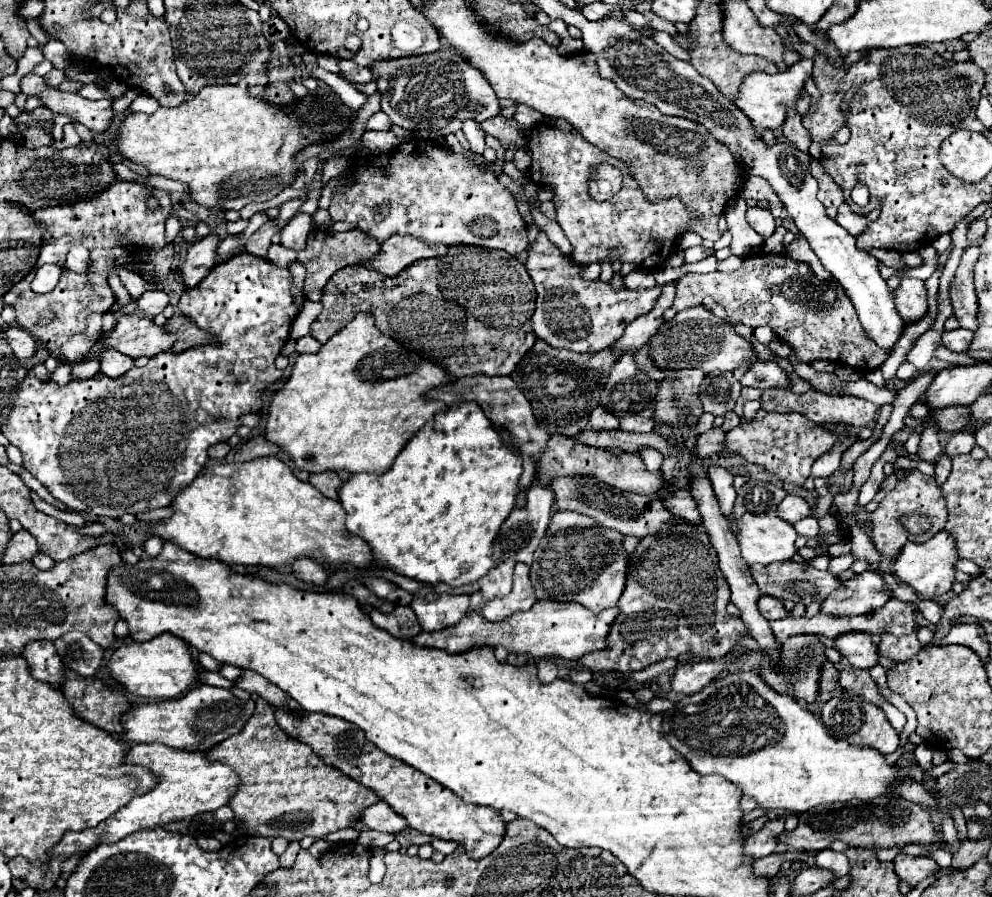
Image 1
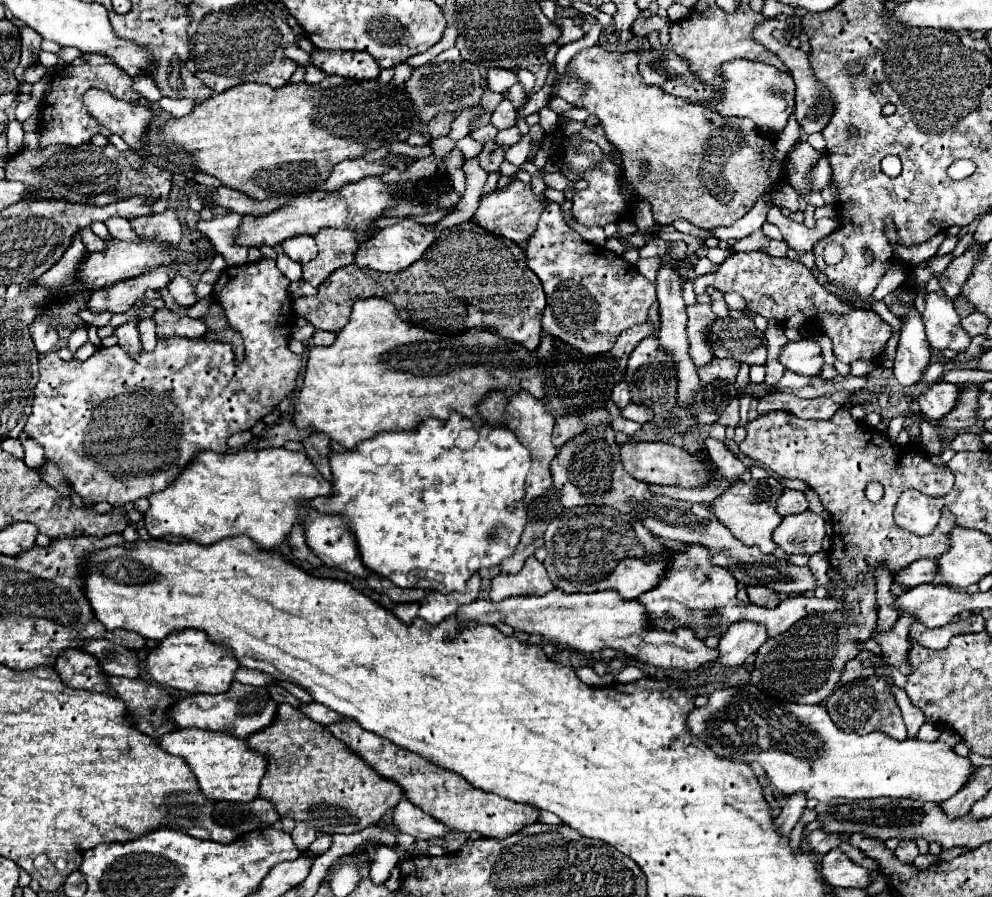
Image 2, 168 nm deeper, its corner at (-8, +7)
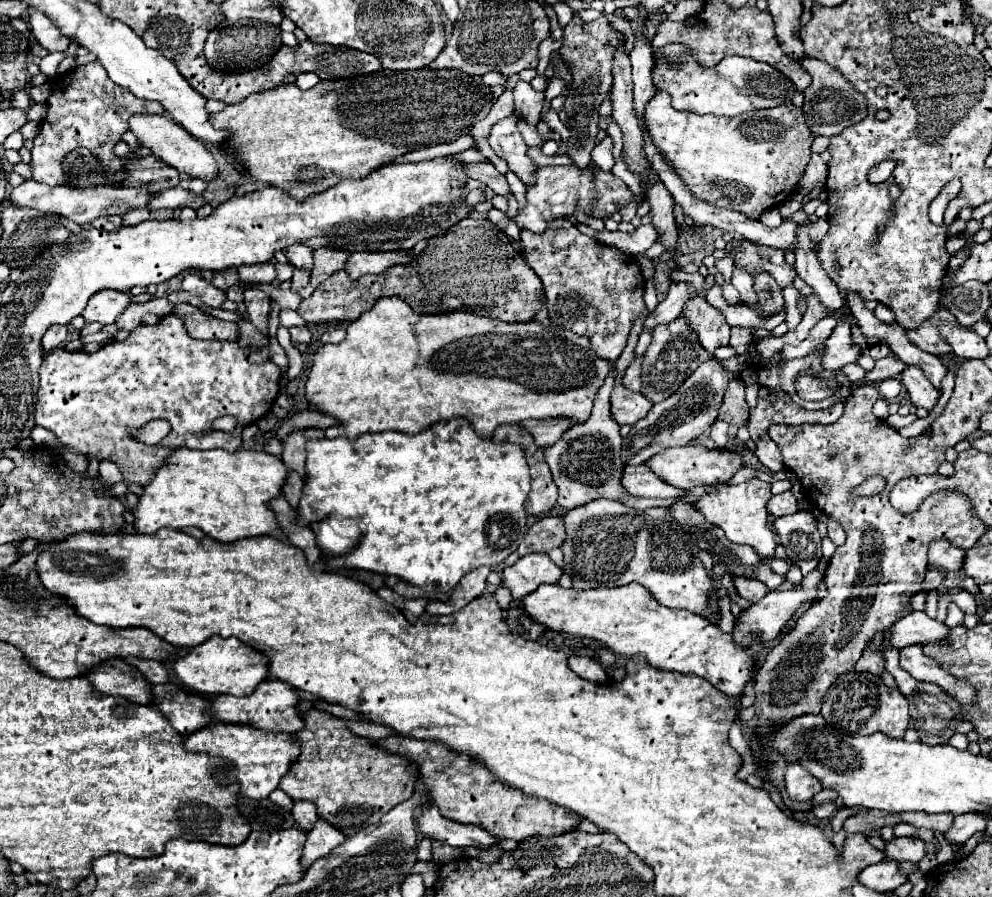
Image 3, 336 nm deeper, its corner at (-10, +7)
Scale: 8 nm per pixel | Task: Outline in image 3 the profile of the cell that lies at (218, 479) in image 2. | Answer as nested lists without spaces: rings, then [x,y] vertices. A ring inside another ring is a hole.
[[[180,448],[164,462],[154,480],[144,486],[144,494],[136,510],[132,510],[134,526],[140,534],[154,534],[160,528],[182,530],[196,526],[220,542],[270,534],[278,528],[278,520],[268,508],[268,500],[282,494],[288,472],[288,466],[268,452]]]

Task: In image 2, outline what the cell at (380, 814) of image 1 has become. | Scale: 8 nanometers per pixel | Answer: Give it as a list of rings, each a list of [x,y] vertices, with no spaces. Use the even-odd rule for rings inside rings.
[[[402,798],[400,804],[394,808],[392,816],[394,826],[404,832],[414,836],[416,840],[432,840],[432,838],[444,838],[450,828],[446,828],[442,822],[434,820],[430,814],[422,812],[418,806],[414,806],[410,800]]]

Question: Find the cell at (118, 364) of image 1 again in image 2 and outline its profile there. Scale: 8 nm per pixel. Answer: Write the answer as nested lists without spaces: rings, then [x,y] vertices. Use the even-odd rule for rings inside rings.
[[[130,320],[122,326],[118,326],[114,330],[114,336],[118,338],[118,344],[126,348],[126,352],[130,352],[132,356],[138,356],[138,352],[142,352],[142,344],[140,344],[140,334],[138,334],[138,324],[136,320]]]

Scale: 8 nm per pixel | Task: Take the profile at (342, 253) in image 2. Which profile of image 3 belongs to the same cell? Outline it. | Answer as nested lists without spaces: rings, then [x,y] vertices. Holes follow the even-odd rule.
[[[320,248],[314,252],[314,268],[312,268],[312,278],[310,282],[314,284],[314,288],[318,288],[330,274],[334,274],[336,270],[342,270],[346,264],[348,252],[340,252],[336,248]]]

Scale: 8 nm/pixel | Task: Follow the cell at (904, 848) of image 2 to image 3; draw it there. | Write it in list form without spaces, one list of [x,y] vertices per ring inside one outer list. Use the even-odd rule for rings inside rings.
[[[894,838],[886,842],[886,856],[892,860],[920,862],[926,854],[926,844],[920,838]]]

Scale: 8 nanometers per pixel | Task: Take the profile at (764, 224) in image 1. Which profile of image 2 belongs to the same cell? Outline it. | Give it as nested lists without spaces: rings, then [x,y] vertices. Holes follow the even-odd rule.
[[[776,206],[770,208],[770,212],[768,212],[768,222],[774,224],[774,226],[778,226],[780,232],[782,232],[782,236],[784,236],[784,242],[786,242],[792,250],[796,250],[796,252],[800,252],[800,254],[802,254],[802,252],[812,252],[814,244],[816,244],[818,240],[826,238],[826,236],[834,230],[834,226],[836,226],[836,224],[834,224],[834,218],[822,218],[822,220],[816,222],[816,226],[808,228],[808,226],[804,226],[804,224],[798,224],[798,222],[794,222],[794,220],[786,218],[786,216],[780,212],[780,208],[776,208]]]

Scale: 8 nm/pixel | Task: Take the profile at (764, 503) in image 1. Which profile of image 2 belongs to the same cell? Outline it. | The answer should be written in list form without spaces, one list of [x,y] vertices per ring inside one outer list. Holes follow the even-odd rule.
[[[764,478],[764,480],[750,480],[750,482],[736,482],[732,484],[722,496],[710,502],[710,512],[746,546],[758,546],[762,552],[772,554],[776,544],[772,542],[774,528],[782,522],[782,516],[776,514],[776,500],[782,494],[782,484],[778,478]]]

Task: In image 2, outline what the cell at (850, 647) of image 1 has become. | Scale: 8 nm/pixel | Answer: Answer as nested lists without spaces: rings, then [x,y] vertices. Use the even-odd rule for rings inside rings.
[[[902,614],[896,622],[896,626],[888,632],[874,632],[874,640],[882,646],[882,658],[890,666],[898,668],[902,674],[910,674],[912,666],[908,662],[908,650],[910,650],[910,640],[908,640],[908,628],[914,622],[914,616]]]

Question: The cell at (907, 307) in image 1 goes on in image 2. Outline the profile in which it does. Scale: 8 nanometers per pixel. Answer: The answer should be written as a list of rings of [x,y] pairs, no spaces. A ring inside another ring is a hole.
[[[932,278],[926,284],[928,296],[926,296],[926,310],[922,314],[922,322],[926,326],[928,342],[934,350],[956,350],[966,352],[970,346],[970,336],[966,330],[962,330],[960,316],[954,310],[952,300],[942,292],[936,278]]]

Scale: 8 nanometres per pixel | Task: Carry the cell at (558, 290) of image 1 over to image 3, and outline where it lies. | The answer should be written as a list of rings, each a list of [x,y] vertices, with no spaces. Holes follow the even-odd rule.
[[[568,218],[552,220],[542,234],[522,230],[520,242],[526,264],[544,284],[550,322],[586,336],[600,358],[616,362],[634,320],[646,314],[644,276],[638,260],[632,254],[580,234]]]

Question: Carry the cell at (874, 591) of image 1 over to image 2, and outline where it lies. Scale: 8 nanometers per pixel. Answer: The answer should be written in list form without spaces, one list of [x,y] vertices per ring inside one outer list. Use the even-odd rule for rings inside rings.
[[[922,558],[922,560],[912,562],[908,568],[904,568],[904,572],[898,572],[894,576],[894,582],[914,588],[920,584],[934,582],[936,572],[938,572],[938,560],[936,558]]]

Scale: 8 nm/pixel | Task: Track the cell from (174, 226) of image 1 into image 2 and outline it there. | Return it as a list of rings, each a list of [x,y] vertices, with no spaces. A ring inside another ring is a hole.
[[[166,210],[162,214],[152,214],[152,216],[130,218],[130,224],[140,238],[166,240],[172,246],[178,246],[180,236],[182,236],[182,226],[174,210]]]

